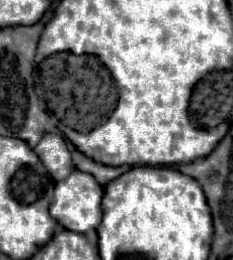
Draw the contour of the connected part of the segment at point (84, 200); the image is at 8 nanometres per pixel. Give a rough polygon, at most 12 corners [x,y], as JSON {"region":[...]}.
{"region":[[73,171],[55,185],[51,215],[69,231],[101,223],[103,187]]}

